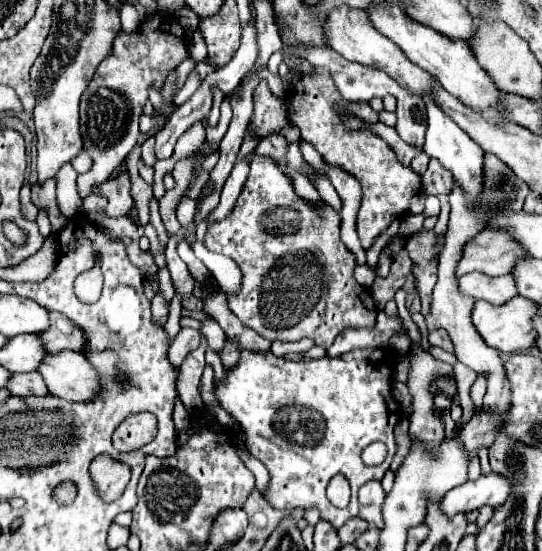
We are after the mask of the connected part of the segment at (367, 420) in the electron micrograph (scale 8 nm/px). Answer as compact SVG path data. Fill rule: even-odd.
M355 348L349 354L341 354L337 358L319 358L309 362L291 362L285 358L275 358L271 352L241 352L241 362L227 372L225 382L219 384L219 400L221 406L241 424L247 436L247 450L265 464L271 474L271 484L265 492L265 500L277 510L291 508L317 508L321 520L329 522L335 530L339 530L347 520L357 516L357 490L369 480L381 480L389 470L389 464L397 452L397 444L393 438L395 418L399 406L391 394L395 370L395 354L393 350L377 350L377 348ZM383 356L387 356L387 370L383 364ZM381 440L387 444L389 454L379 466L365 466L361 460L361 450ZM337 474L345 474L353 496L351 504L343 510L329 504L325 496L325 488L329 480Z

